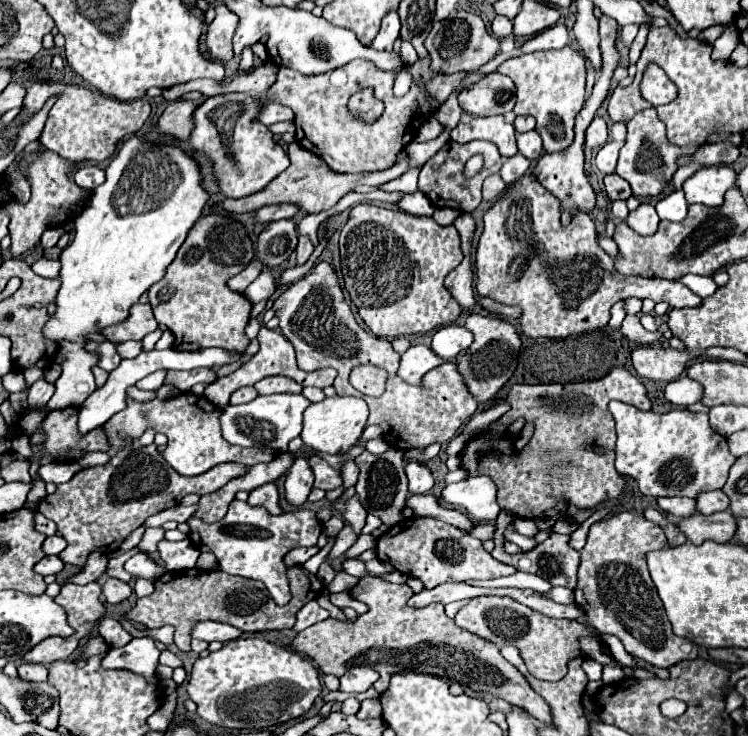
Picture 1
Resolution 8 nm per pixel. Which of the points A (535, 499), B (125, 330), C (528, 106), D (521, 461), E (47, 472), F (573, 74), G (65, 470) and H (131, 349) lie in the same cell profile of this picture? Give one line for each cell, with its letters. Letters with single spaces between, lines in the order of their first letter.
A D
B
C F
E G
H

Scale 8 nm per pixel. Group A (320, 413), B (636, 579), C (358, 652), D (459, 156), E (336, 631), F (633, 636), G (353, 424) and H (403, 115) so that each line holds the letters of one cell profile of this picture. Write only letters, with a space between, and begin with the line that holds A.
A G
B F
C E
D
H

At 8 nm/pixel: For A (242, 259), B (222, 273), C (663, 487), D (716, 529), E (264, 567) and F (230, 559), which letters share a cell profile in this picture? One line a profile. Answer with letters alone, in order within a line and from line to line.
A B
C
D
E F

